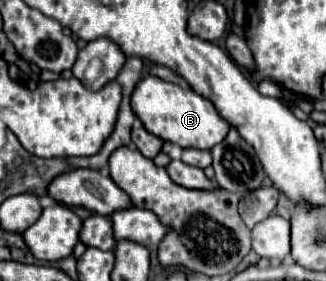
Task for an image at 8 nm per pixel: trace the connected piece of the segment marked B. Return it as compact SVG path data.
M146 75L136 83L130 103L132 111L144 123L146 131L184 149L210 149L216 143L222 143L230 129L230 125L214 111L214 105L208 99L202 99L202 95L194 93L192 89L182 89L180 85L162 81L154 75Z

